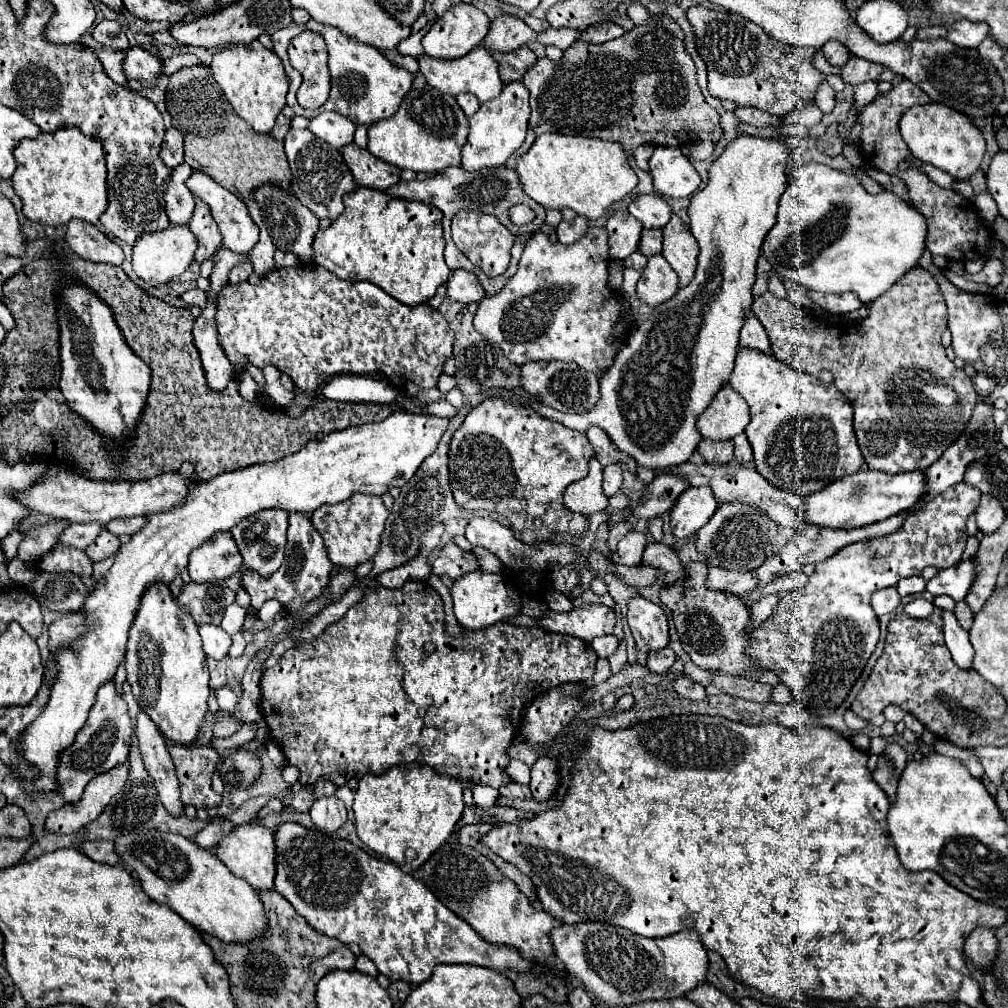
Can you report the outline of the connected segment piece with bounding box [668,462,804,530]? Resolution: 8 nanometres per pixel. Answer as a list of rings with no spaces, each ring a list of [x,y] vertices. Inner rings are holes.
[[[678,464],[668,468],[670,474],[680,476],[688,482],[688,486],[710,486],[710,490],[714,492],[714,498],[718,502],[742,502],[748,506],[756,506],[758,510],[762,510],[764,514],[768,514],[776,524],[782,526],[790,526],[790,528],[804,528],[804,518],[802,518],[802,508],[804,508],[804,498],[794,494],[794,492],[784,492],[780,488],[774,488],[770,482],[766,482],[756,468],[748,468],[748,466],[740,466],[740,464],[728,464],[728,466],[710,466],[710,464]]]

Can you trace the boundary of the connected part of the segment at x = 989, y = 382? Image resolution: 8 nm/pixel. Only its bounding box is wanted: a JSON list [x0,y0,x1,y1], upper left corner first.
[972,374,996,398]

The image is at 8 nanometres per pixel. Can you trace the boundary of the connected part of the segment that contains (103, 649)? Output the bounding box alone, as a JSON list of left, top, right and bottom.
[20,412,448,794]

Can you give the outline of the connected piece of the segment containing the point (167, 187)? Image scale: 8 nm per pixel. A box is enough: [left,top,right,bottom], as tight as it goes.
[164,164,194,224]

